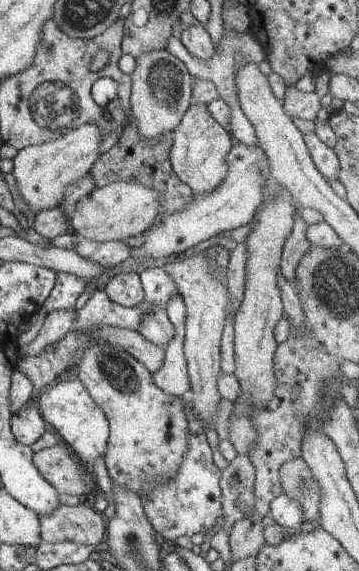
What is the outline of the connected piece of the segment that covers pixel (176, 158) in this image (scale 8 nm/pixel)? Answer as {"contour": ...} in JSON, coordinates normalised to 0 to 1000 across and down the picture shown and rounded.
{"contour":[[[543,179],[479,236],[485,249],[474,261],[474,285],[482,299],[549,343],[582,342],[632,310],[635,268],[652,250],[643,231],[588,201],[577,184]]]}

